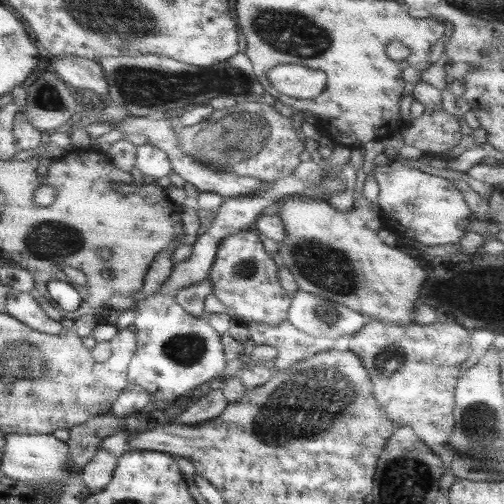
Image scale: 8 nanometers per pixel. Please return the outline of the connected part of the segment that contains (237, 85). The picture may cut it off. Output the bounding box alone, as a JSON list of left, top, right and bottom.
[95,52,274,117]

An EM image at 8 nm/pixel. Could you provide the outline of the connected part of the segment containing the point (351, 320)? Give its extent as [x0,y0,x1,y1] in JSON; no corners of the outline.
[286,290,365,338]

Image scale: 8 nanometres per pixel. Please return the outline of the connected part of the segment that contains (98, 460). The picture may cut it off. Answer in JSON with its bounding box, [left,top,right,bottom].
[81,449,117,493]

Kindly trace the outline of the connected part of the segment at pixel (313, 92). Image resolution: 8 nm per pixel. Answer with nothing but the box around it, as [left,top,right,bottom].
[275,64,326,104]

